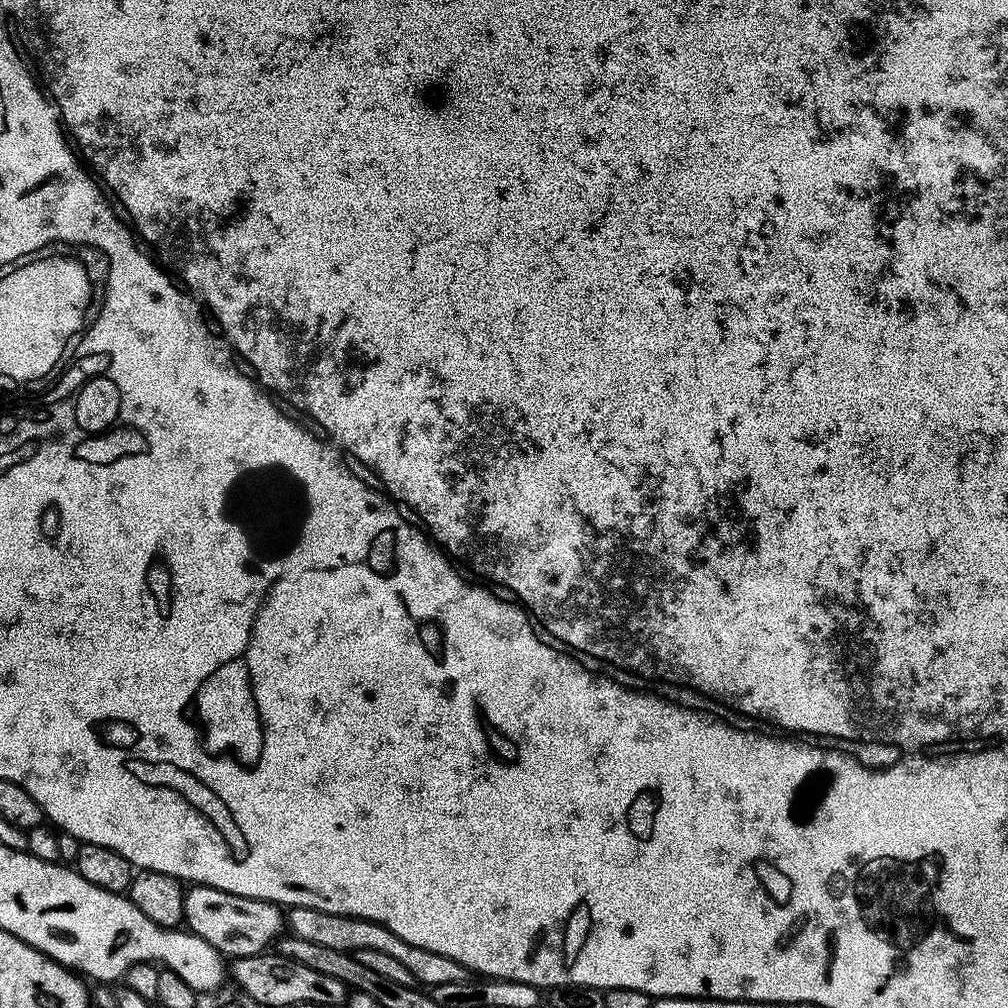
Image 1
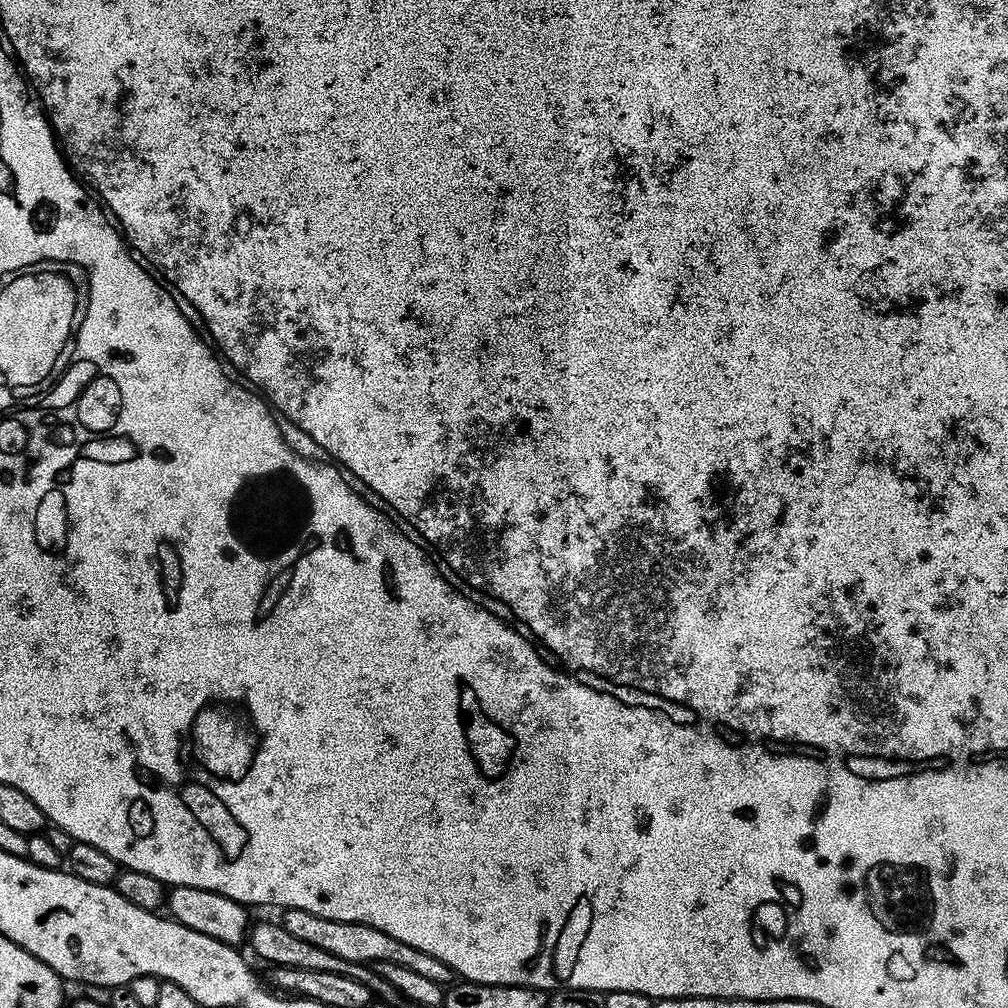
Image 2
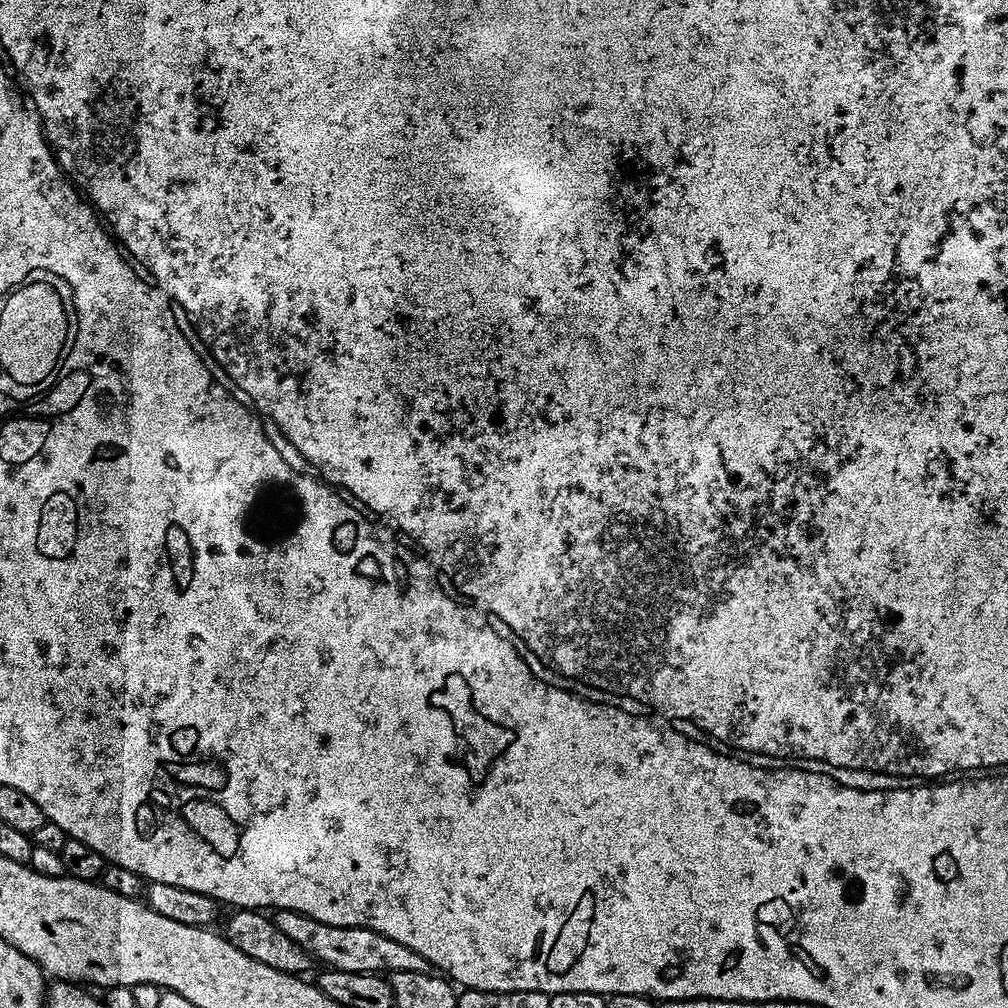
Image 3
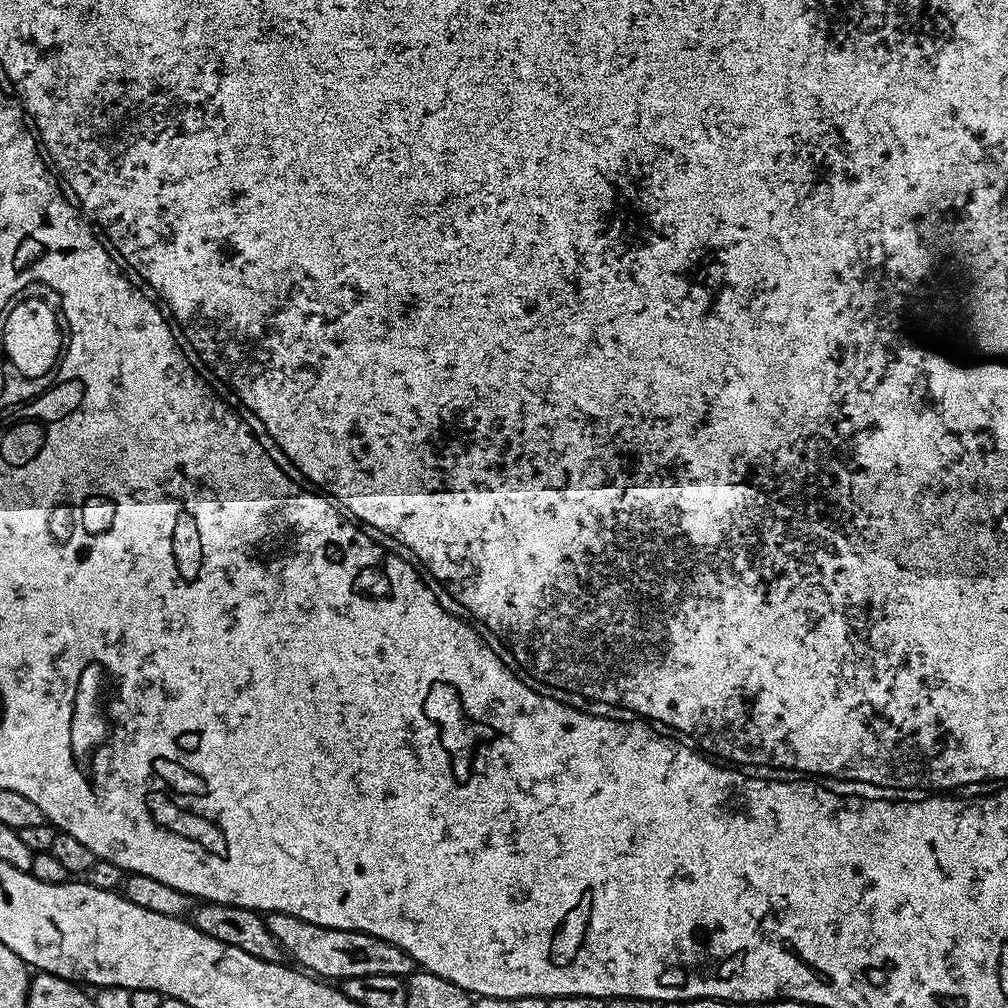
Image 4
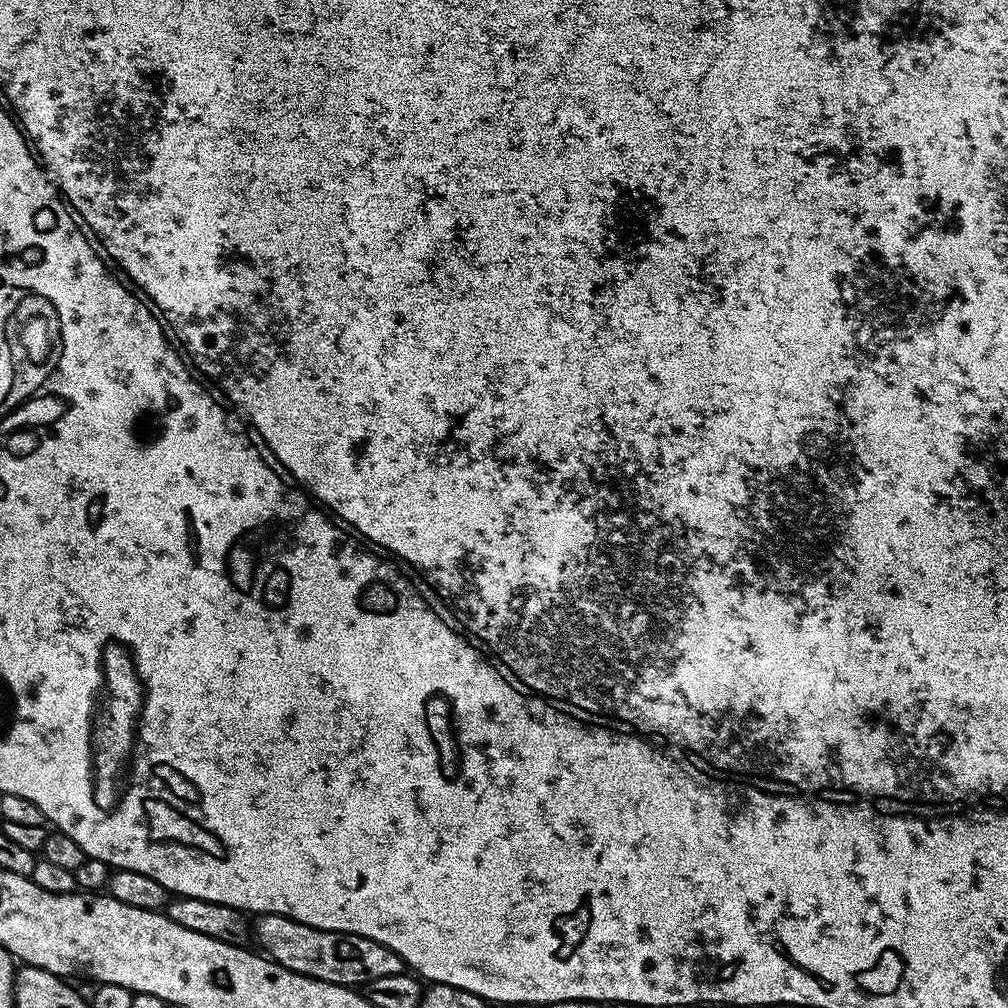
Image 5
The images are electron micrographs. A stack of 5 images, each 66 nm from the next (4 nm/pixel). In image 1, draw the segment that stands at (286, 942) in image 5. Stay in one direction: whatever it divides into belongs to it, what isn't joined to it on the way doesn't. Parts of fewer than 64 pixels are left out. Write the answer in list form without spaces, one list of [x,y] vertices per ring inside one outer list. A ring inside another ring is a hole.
[[[306,906],[289,907],[286,912],[286,928],[298,938],[306,938],[306,942],[314,942],[318,946],[330,946],[330,950],[342,950],[355,954],[358,950],[378,950],[382,954],[390,954],[390,958],[398,958],[410,974],[414,974],[416,984],[429,989],[446,986],[446,982],[462,982],[468,980],[470,973],[454,958],[446,958],[446,954],[434,954],[434,950],[422,950],[422,946],[410,946],[410,942],[402,942],[398,934],[386,930],[384,924],[373,920],[363,920],[353,916],[326,914],[322,910],[314,910]]]

